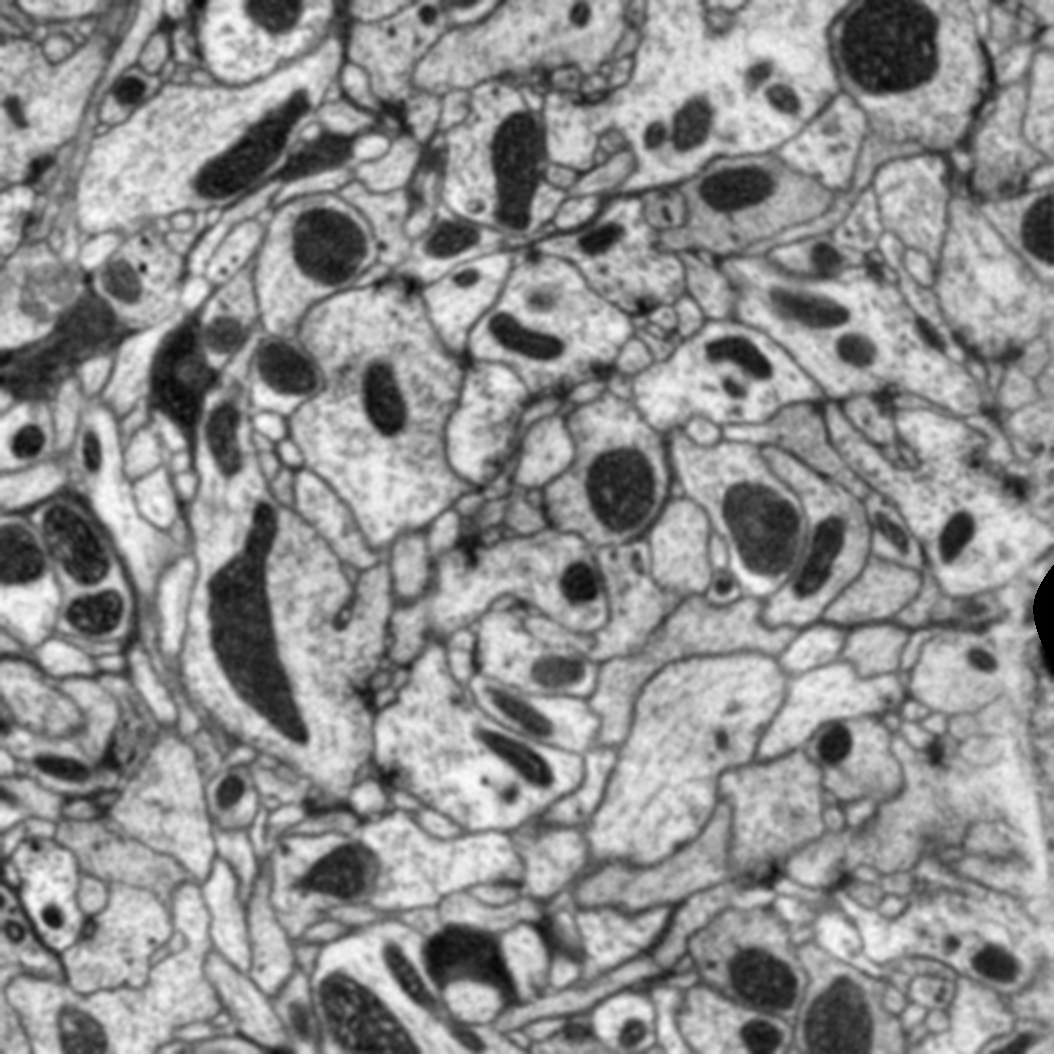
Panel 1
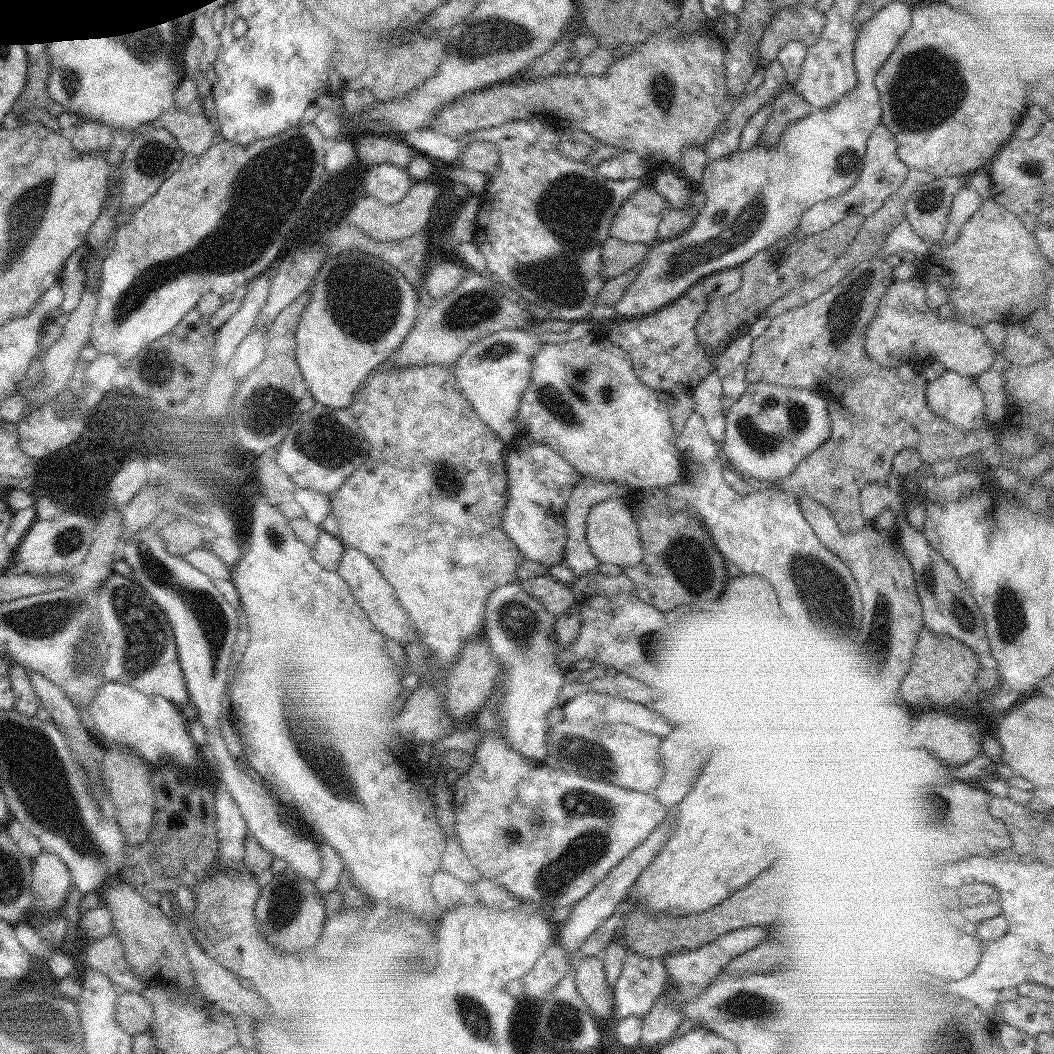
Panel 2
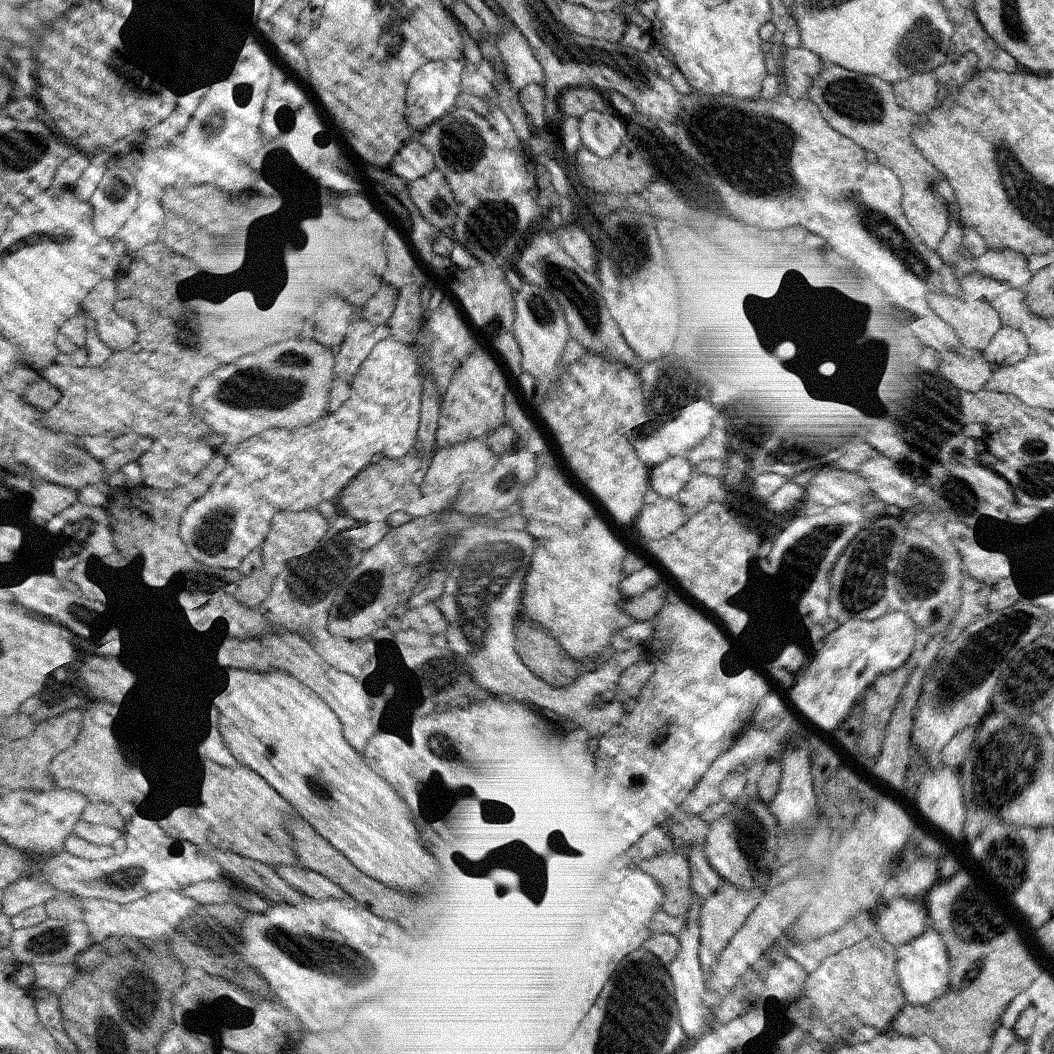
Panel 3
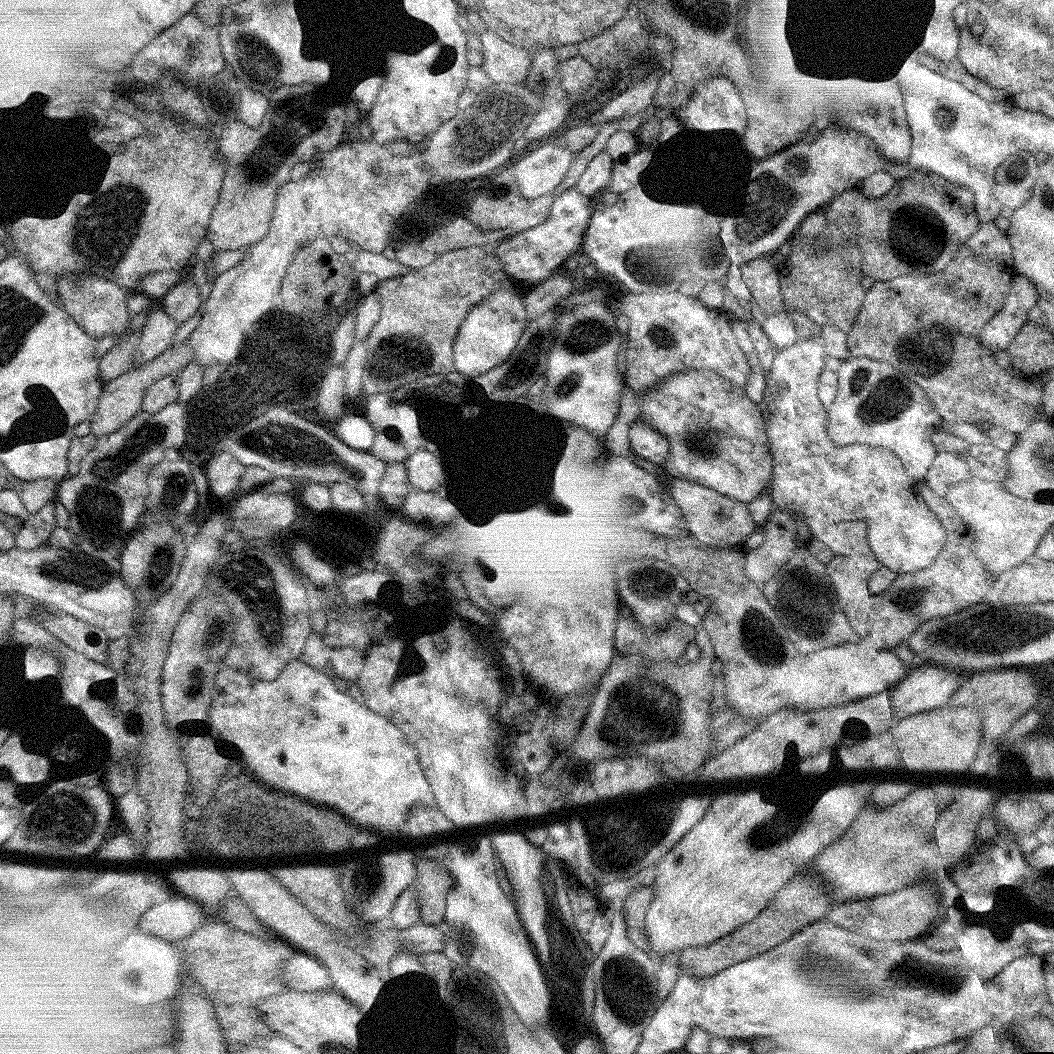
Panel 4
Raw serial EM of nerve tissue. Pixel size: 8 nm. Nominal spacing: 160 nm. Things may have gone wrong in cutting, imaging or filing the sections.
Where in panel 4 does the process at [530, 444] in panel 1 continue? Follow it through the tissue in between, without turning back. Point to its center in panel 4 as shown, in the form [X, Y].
[716, 521]

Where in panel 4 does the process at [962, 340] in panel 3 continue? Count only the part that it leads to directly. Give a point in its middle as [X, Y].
[159, 334]

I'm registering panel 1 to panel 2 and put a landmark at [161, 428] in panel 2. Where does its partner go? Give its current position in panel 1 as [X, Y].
[116, 330]

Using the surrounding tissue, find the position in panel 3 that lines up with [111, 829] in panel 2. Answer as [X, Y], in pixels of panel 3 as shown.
[874, 743]

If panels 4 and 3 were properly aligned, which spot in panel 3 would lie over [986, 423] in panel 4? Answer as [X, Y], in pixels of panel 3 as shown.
[137, 421]

